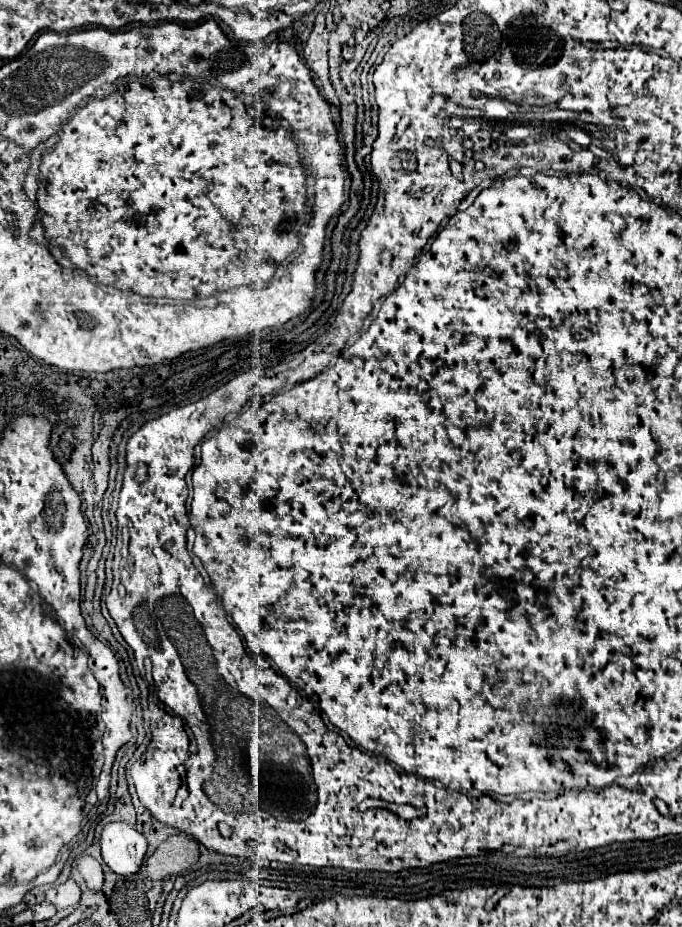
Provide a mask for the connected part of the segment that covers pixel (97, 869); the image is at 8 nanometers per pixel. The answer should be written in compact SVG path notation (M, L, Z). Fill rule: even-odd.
M81 857L79 859L79 871L91 891L99 891L103 885L103 871L101 865L93 857Z

